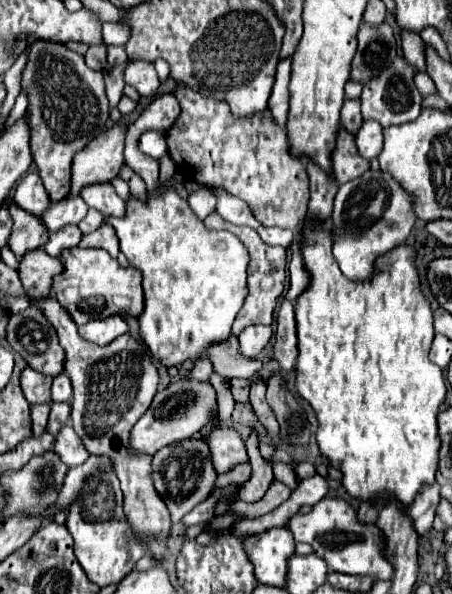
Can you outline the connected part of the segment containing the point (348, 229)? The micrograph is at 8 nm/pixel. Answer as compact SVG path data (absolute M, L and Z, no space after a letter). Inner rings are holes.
M368 169L358 179L340 185L334 211L330 215L330 231L334 235L334 259L348 279L362 281L372 275L374 259L406 241L416 223L414 197L402 189L386 171Z

